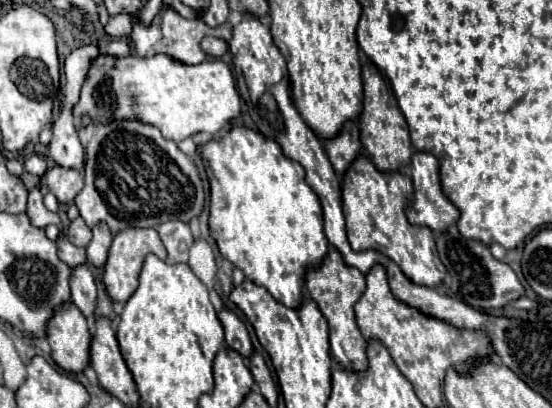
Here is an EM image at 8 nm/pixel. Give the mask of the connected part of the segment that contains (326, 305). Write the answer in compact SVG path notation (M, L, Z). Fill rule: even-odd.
M330 250L330 254L324 258L320 268L310 270L306 276L306 290L310 298L318 304L320 312L328 320L330 326L330 348L332 348L332 358L336 364L340 364L346 370L352 372L364 372L368 368L368 356L366 356L366 340L362 338L356 316L354 316L354 304L360 300L360 296L366 290L366 280L360 270L350 268L344 264L342 256L338 250Z

